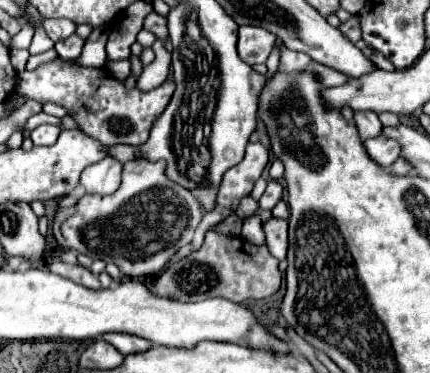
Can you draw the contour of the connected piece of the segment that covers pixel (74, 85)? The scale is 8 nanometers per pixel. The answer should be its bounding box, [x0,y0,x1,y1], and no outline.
[17,58,175,146]

